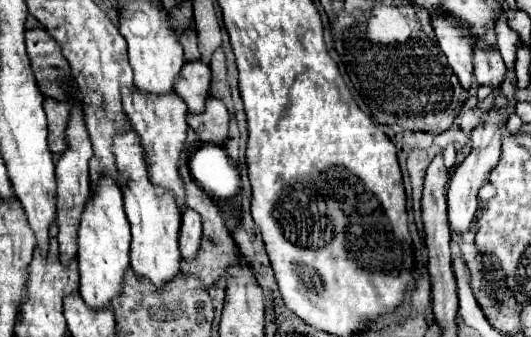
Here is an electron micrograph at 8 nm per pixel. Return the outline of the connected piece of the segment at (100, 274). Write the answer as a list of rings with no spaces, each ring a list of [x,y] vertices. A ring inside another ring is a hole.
[[[102,179],[100,187],[90,193],[84,205],[78,229],[78,263],[80,263],[80,293],[86,305],[100,309],[112,303],[122,291],[124,271],[130,265],[130,225],[122,207],[122,191],[112,179]]]

